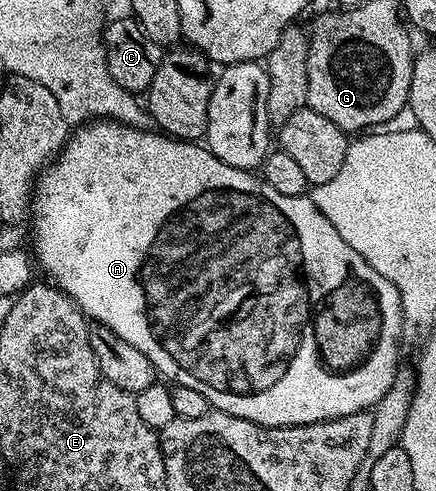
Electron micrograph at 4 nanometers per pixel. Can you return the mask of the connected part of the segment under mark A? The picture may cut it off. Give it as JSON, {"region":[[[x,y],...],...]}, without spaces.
{"region":[[[109,119],[76,126],[50,166],[38,176],[29,215],[32,220],[35,218],[33,255],[38,270],[40,267],[48,275],[44,276],[64,291],[88,320],[113,329],[121,341],[129,341],[133,349],[141,349],[164,380],[197,389],[216,411],[248,419],[263,427],[292,427],[374,408],[381,397],[389,393],[389,385],[393,385],[393,377],[401,366],[399,334],[405,328],[401,297],[393,281],[385,281],[357,249],[343,240],[310,197],[285,197],[285,193],[277,193],[277,189],[258,174],[225,165],[225,161],[198,142],[172,139],[155,129],[126,127]]]}

